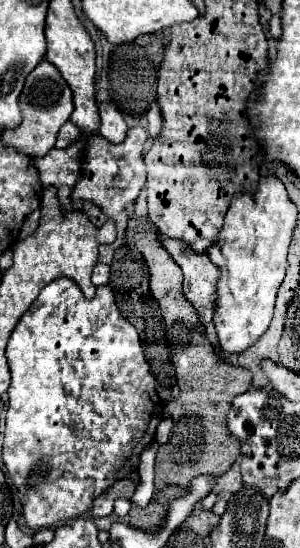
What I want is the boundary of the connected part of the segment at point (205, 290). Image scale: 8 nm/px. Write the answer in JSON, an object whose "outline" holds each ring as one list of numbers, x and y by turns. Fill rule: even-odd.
{"outline":[[158,232,158,238,162,248,166,248,172,260,182,268,184,296,196,308,198,318,204,324,208,338,212,340,212,346,216,346,218,338,212,324,212,314,214,314,214,288,216,288,216,278,220,274,218,268,210,262,206,254,198,254,192,248,188,248,186,242,162,236,160,232]]}

